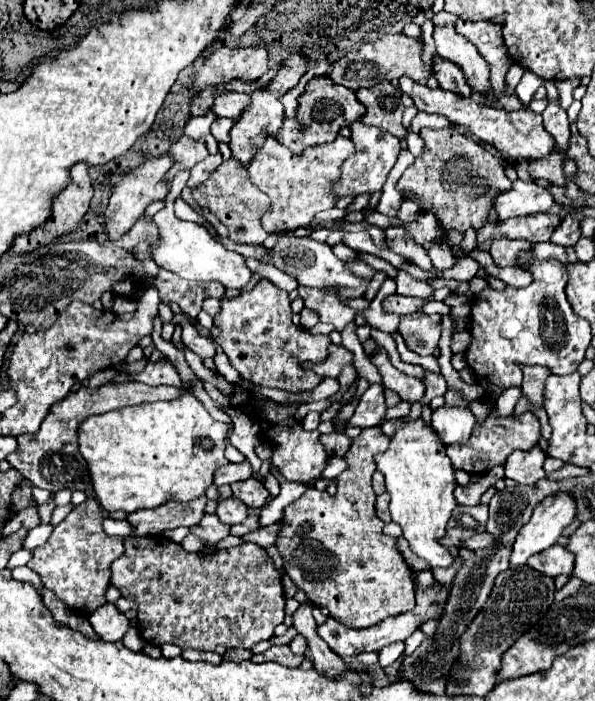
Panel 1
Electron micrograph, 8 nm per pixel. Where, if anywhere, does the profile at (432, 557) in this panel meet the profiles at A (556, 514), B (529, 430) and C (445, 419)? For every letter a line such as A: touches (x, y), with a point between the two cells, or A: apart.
A: apart
B: touches (449, 458)
C: touches (438, 435)

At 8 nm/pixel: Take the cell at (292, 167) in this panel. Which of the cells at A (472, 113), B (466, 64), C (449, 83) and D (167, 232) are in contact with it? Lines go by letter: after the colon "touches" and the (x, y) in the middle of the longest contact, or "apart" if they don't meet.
A: apart
B: apart
C: apart
D: apart

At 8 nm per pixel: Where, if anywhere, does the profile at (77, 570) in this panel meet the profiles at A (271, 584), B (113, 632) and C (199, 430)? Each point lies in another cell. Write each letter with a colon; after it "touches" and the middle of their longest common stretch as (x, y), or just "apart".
A: touches (116, 558)
B: touches (97, 608)
C: touches (100, 505)

